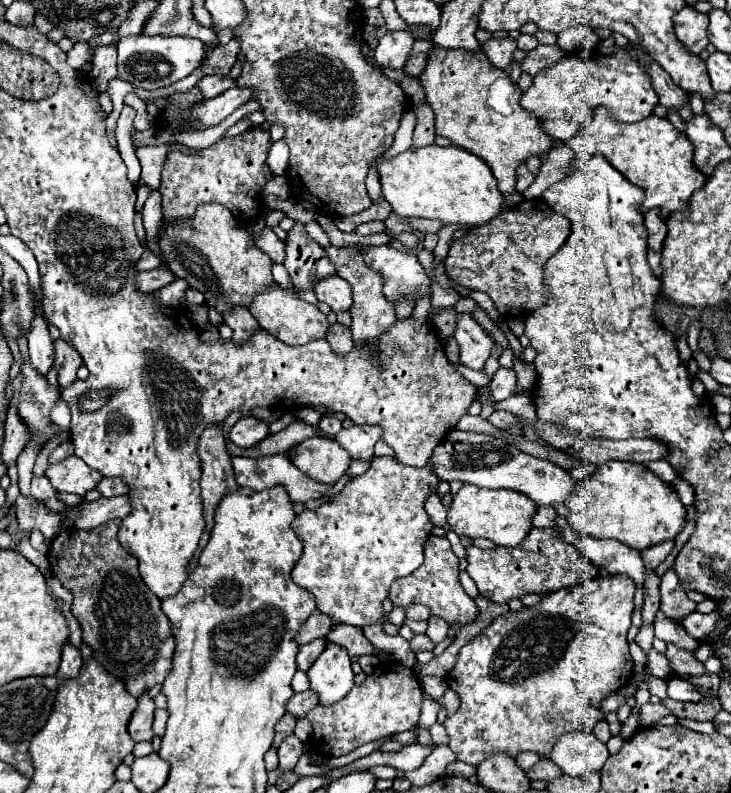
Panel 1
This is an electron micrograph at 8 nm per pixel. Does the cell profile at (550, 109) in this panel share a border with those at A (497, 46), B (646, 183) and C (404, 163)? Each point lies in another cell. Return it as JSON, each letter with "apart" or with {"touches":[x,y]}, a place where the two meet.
{"A":"apart","B":{"touches":[619,119]},"C":"apart"}

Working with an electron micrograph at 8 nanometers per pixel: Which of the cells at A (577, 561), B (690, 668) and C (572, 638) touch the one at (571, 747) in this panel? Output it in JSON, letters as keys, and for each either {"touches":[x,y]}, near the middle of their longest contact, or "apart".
{"A":"apart","B":"apart","C":{"touches":[565,733]}}

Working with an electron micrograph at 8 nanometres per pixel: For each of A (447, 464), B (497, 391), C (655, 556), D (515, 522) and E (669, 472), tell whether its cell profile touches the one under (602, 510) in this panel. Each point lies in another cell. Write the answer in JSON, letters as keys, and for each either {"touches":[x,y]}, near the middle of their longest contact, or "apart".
{"A":{"touches":[572,492]},"B":"apart","C":{"touches":[657,543]},"D":"apart","E":{"touches":[656,473]}}

